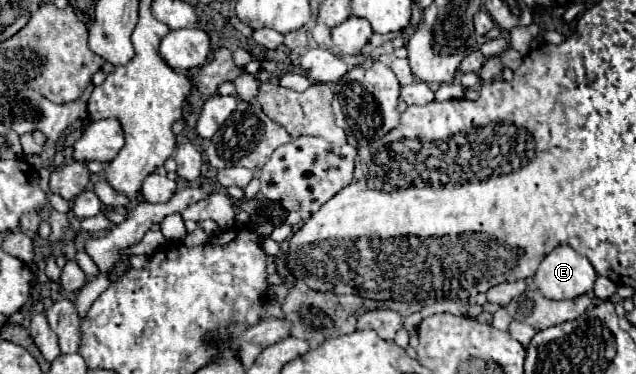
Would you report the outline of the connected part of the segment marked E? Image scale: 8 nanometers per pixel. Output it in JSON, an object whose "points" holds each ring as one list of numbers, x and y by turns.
{"points":[[557,246,537,268,535,286,549,300,577,298,593,292,597,272,591,262,571,246]]}

